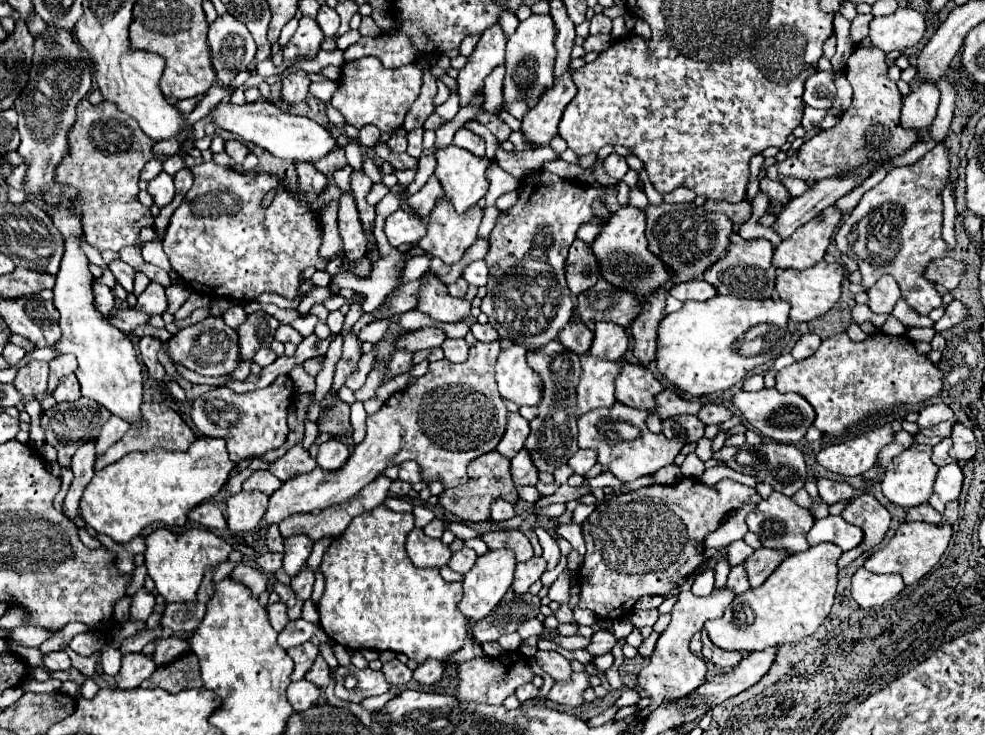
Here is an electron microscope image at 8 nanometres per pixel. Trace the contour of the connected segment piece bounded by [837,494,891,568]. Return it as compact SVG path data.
M861 494L857 496L847 508L845 512L841 514L849 524L855 524L863 530L865 538L863 542L849 550L849 552L843 552L841 558L837 560L837 566L839 568L845 568L847 564L851 564L855 558L859 558L863 552L867 550L873 550L877 548L883 538L885 538L885 532L889 530L889 522L891 522L891 514L887 512L887 508L871 494Z

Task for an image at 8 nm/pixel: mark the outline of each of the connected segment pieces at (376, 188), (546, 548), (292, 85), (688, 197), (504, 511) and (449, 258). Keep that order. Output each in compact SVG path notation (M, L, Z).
M377 182L377 184L373 184L371 192L367 194L367 202L375 206L375 204L377 204L377 202L387 194L387 192L389 192L389 188L387 188L383 182Z
M537 526L537 528L535 528L535 534L539 536L539 542L541 542L541 546L543 546L543 558L547 558L547 570L553 570L553 568L559 564L561 550L559 550L557 542L553 542L553 538L547 534L545 528Z
M293 72L283 80L283 106L293 106L305 100L309 92L309 76L307 72Z
M679 188L663 196L663 202L693 202L693 200L695 200L695 192L687 188Z
M499 498L499 500L495 500L491 504L491 518L493 520L509 520L513 516L515 516L515 512L513 512L513 506L509 502L505 502L505 500Z
M439 198L427 224L427 236L419 240L419 246L451 266L475 244L481 218L483 210L477 204L469 212L457 214L445 198Z

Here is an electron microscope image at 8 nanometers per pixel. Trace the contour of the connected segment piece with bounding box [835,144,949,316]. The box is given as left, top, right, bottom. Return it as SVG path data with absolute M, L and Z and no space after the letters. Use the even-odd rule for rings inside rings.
M937 144L915 164L891 170L877 186L867 190L835 236L837 250L859 264L865 290L869 290L879 276L891 274L899 284L903 298L919 316L927 316L933 308L943 306L941 294L935 290L933 282L923 278L923 272L931 260L947 256L947 244L941 238L941 192L947 184L947 176L949 158L945 146ZM883 224L885 236L881 234Z

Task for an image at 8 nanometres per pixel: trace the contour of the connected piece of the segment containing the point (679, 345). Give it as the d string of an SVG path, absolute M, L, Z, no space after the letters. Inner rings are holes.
M733 294L713 296L705 302L685 302L681 310L667 314L659 326L659 346L657 346L657 370L683 394L691 398L707 396L711 392L727 390L733 384L745 380L745 376L775 358L773 352L761 352L757 356L739 354L739 342L749 328L759 324L771 324L779 332L777 354L791 340L789 332L789 308L781 298L751 300Z

